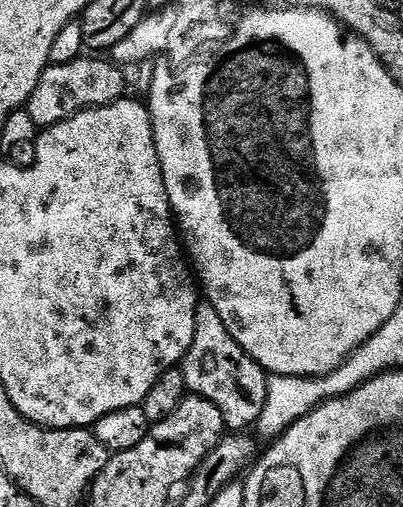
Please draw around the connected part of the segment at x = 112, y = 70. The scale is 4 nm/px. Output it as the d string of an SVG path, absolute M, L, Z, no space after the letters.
M80 57L71 63L51 63L43 70L43 76L37 81L37 89L33 89L25 104L25 109L29 117L33 117L36 127L46 129L65 122L79 111L104 107L124 98L123 75L119 72L122 70L106 58L87 58L91 59Z

